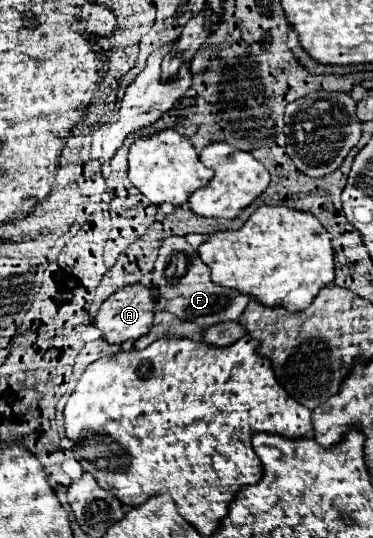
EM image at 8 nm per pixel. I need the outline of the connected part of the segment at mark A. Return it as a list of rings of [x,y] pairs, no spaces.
[[[144,283],[124,285],[120,291],[112,293],[100,305],[94,325],[102,331],[102,337],[108,343],[124,343],[126,339],[138,339],[138,337],[146,335],[150,331],[150,327],[152,327],[156,295],[158,295],[158,289],[154,285],[144,285]]]

